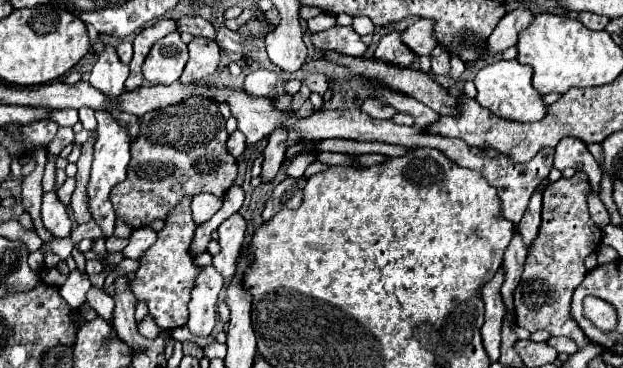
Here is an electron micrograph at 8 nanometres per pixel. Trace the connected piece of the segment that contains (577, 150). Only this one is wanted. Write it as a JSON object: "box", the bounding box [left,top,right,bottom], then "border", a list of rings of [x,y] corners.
{"box":[554,137,602,194],"border":[[[564,137],[558,145],[556,145],[556,155],[554,155],[554,167],[558,169],[566,169],[566,167],[574,167],[576,171],[584,171],[592,183],[594,193],[599,194],[600,181],[602,181],[602,169],[596,163],[596,159],[590,155],[590,151],[586,149],[586,145],[574,137]]]}

